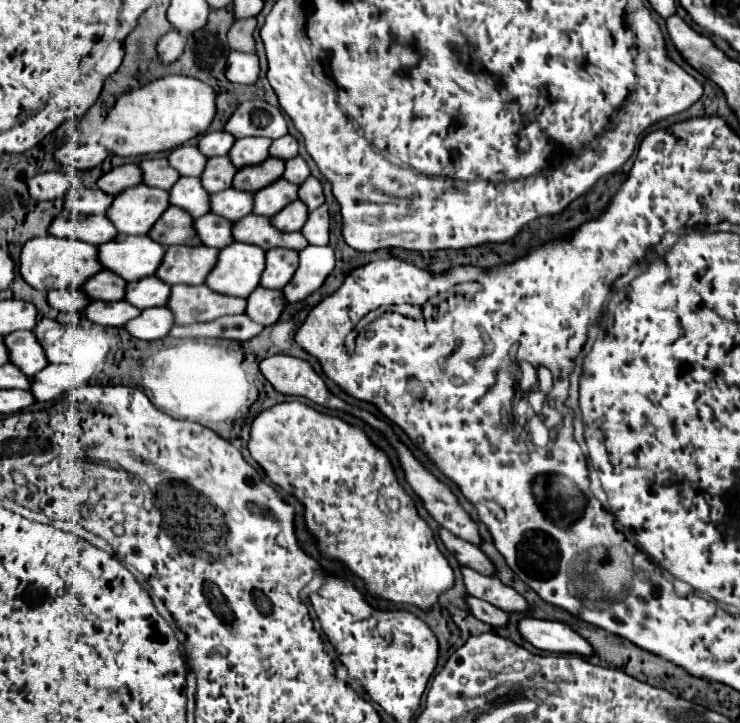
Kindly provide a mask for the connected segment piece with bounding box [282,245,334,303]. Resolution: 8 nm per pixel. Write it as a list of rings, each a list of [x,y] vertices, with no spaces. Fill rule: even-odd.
[[[308,245],[300,251],[300,265],[294,279],[282,289],[288,303],[296,303],[314,293],[334,269],[334,249],[330,245],[316,247]]]

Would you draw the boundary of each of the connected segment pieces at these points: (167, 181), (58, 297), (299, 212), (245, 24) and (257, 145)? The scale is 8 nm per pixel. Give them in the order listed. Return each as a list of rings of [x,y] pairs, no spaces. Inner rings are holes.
[[[160,157],[160,159],[144,159],[138,163],[140,171],[142,171],[142,183],[148,187],[158,187],[164,191],[170,191],[174,187],[174,183],[180,179],[178,171],[170,167],[168,159]]]
[[[56,289],[48,291],[48,305],[56,311],[80,311],[90,303],[90,299],[80,291]]]
[[[294,201],[292,205],[284,207],[284,211],[278,211],[270,223],[272,227],[276,227],[278,231],[284,231],[284,233],[290,233],[290,231],[300,231],[304,227],[308,219],[308,209],[304,207],[304,203],[300,201]]]
[[[236,19],[228,31],[228,45],[234,51],[244,51],[244,53],[254,53],[254,33],[256,29],[256,19]]]
[[[244,137],[236,139],[232,145],[232,151],[228,151],[228,157],[234,167],[248,167],[248,165],[258,165],[264,159],[268,159],[268,147],[270,139],[260,139],[260,137]]]

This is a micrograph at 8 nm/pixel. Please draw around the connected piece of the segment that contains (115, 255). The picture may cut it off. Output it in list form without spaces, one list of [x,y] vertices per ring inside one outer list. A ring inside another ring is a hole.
[[[128,235],[124,241],[110,241],[98,247],[98,261],[104,269],[120,275],[124,281],[140,281],[144,277],[150,277],[156,273],[164,257],[164,247],[156,241],[152,241],[148,235]]]

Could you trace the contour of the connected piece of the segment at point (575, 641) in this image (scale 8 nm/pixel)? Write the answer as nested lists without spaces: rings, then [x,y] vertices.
[[[524,617],[518,623],[518,633],[524,641],[528,641],[540,651],[574,653],[582,657],[590,657],[594,653],[588,641],[584,641],[576,631],[572,631],[566,623],[560,621]]]

